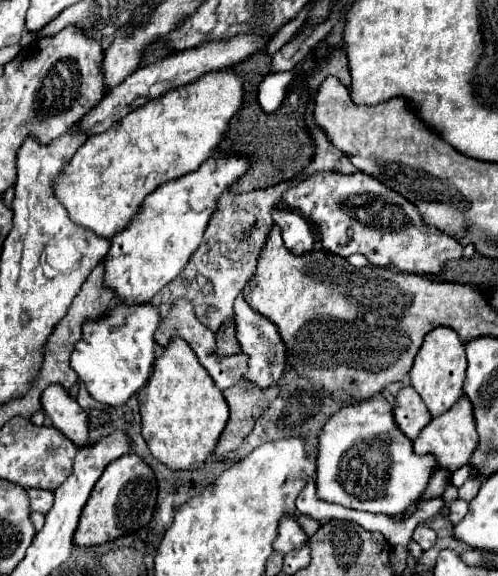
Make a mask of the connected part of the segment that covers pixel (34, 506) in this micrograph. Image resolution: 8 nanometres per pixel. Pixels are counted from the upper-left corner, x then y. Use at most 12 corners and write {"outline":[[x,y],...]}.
{"outline":[[29,489],[31,511],[47,513],[53,507],[53,493]]}

